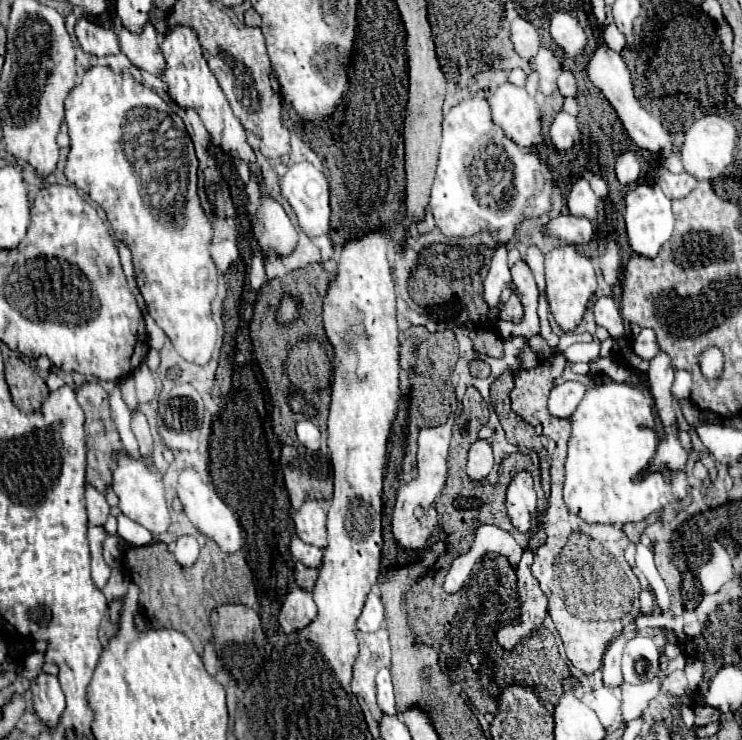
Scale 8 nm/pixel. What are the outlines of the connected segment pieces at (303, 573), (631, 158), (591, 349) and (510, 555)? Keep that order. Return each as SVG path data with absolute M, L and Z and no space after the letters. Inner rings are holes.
M295 563L295 579L297 579L299 587L303 587L307 591L313 591L317 575L319 575L317 569L309 569L309 567L301 565L301 563Z
M623 153L615 163L617 179L621 185L631 185L639 179L639 159L635 153Z
M599 341L577 343L577 345L569 347L563 355L571 363L591 363L591 361L599 359Z
M481 525L477 529L475 543L469 551L473 551L475 555L485 555L485 553L505 555L509 559L509 563L513 565L513 569L515 569L521 561L523 547L513 539L511 533L495 527L495 525Z

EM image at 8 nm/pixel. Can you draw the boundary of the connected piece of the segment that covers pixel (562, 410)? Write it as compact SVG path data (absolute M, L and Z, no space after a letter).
M565 381L559 383L551 389L549 395L549 411L555 417L571 417L571 413L575 411L575 407L579 405L579 401L583 399L585 391L589 389L589 385L579 383L579 381Z

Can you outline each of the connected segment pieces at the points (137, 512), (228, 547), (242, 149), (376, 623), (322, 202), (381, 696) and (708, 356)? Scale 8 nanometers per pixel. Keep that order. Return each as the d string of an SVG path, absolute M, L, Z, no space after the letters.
M121 453L117 457L117 469L113 473L113 491L119 497L119 509L125 517L133 519L135 523L143 525L145 529L151 531L151 535L165 533L169 527L169 511L167 511L167 501L165 501L165 491L163 491L163 477L155 469L147 467L143 459L131 459L127 453Z
M191 467L183 469L179 473L179 483L177 483L177 495L185 507L185 515L191 519L191 523L207 537L211 537L221 551L225 553L235 553L237 549L241 549L243 543L243 529L239 525L237 515L223 503L223 499L217 495L215 487L211 483L203 483L203 479L199 477L199 473Z
M177 25L177 27L169 29L163 35L161 49L163 49L163 57L167 61L167 67L163 71L163 81L169 83L169 95L171 95L171 99L179 107L191 107L191 109L195 109L199 113L203 125L211 133L213 141L217 145L221 145L221 149L225 153L235 151L243 161L247 161L249 167L251 167L251 171L253 171L253 177L259 181L261 175L259 175L259 169L255 165L255 153L253 153L251 145L247 143L243 125L233 115L227 97L223 95L221 87L217 85L217 79L213 77L213 73L211 73L211 69L209 69L209 65L207 65L207 61L205 61L205 57L201 53L201 43L199 43L197 33L193 29L189 29L189 27L185 27L185 25Z
M369 593L363 613L357 619L357 629L359 631L377 631L383 627L385 621L385 613L383 613L383 603L375 593Z
M295 163L281 179L281 195L289 201L297 223L307 237L319 237L329 233L329 185L325 175L311 163Z
M387 667L377 673L377 705L385 715L397 715L395 695L393 695L393 685L391 685L391 673Z
M707 349L699 355L699 363L701 363L701 371L705 377L713 379L713 377L719 377L721 371L723 371L723 355L719 349Z

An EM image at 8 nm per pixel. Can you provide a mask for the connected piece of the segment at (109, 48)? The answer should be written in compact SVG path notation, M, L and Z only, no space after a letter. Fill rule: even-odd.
M81 17L77 21L75 35L77 35L85 53L91 53L97 57L107 57L107 55L119 53L117 33L113 29L103 29L103 27L87 21L85 17Z

